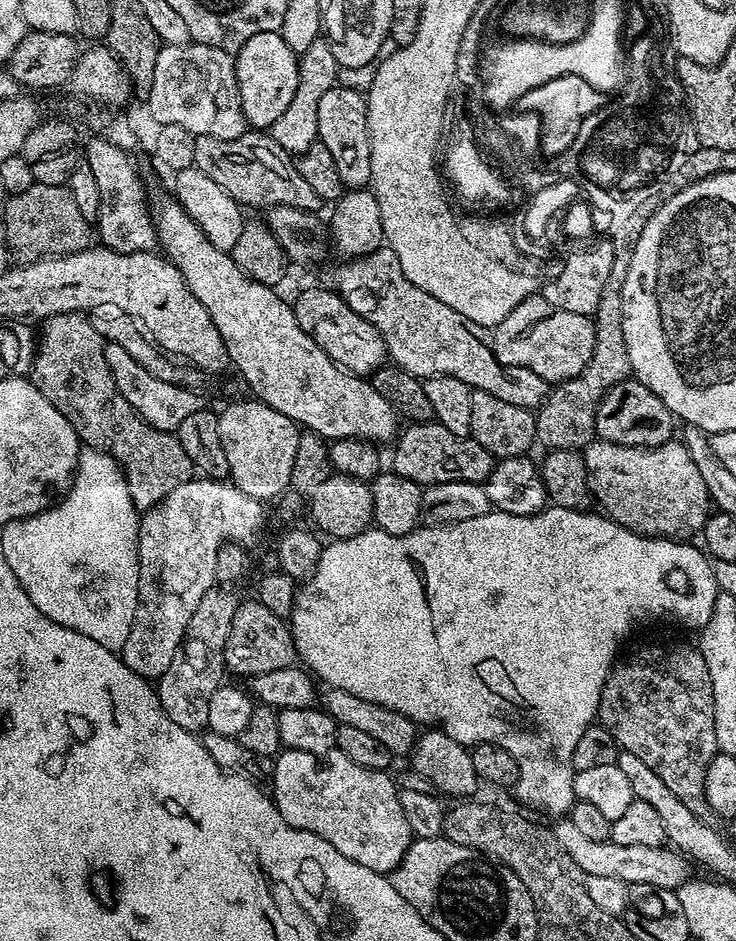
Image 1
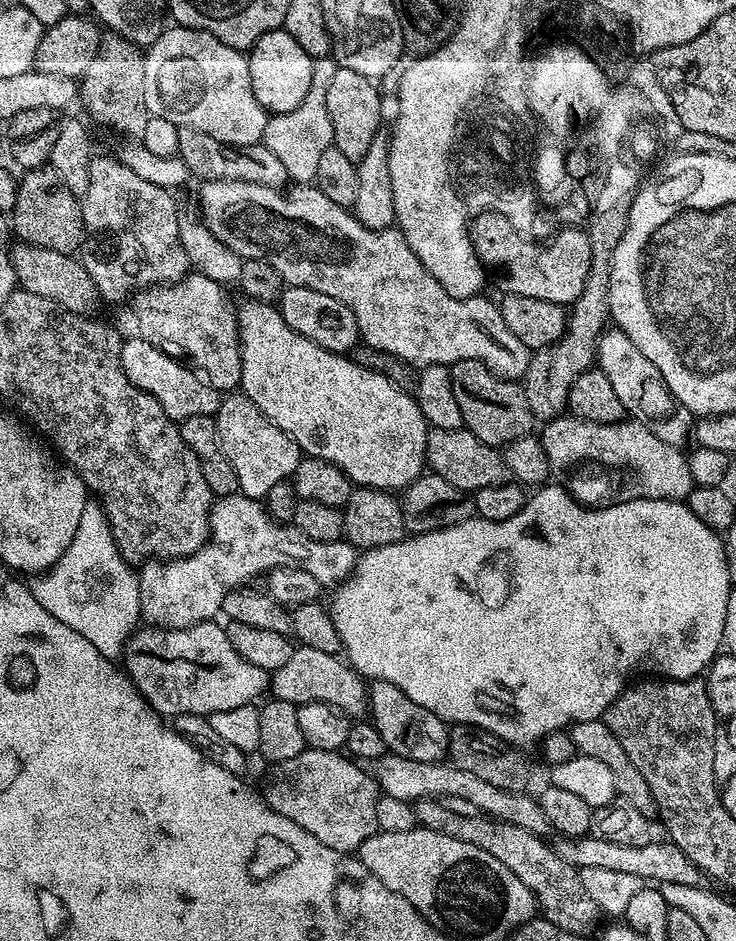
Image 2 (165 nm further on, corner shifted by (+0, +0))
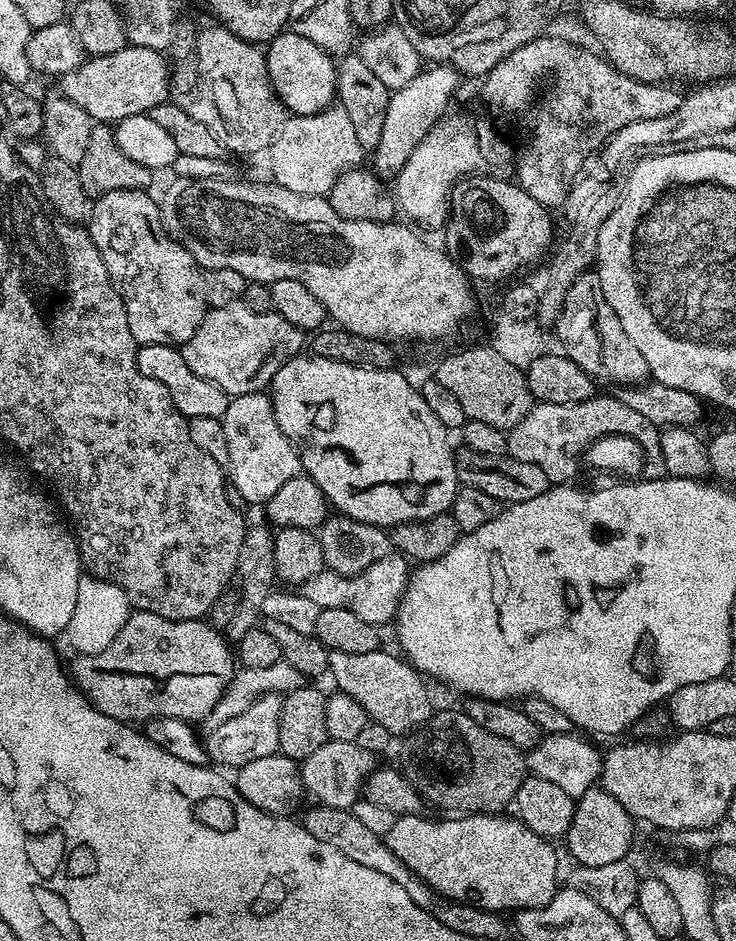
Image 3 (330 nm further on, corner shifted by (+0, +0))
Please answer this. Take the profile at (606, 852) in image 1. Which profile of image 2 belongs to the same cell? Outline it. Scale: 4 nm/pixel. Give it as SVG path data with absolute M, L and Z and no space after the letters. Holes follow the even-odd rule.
M385 754L375 761L374 775L381 793L390 798L402 798L409 802L451 796L463 798L469 800L473 806L478 806L481 814L491 816L494 820L505 820L507 824L522 826L522 830L530 830L536 836L543 838L550 832L546 814L542 814L542 806L535 795L498 790L498 786L490 786L490 782L485 782L482 778L457 768L451 762L414 762L405 756Z

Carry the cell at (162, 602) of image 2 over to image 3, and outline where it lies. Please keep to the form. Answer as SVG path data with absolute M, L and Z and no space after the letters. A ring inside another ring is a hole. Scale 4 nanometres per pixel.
M393 554L386 558L378 558L374 566L366 566L362 574L357 576L343 576L337 572L327 570L314 574L304 584L299 585L298 591L310 598L314 606L333 608L334 610L350 610L358 614L358 618L377 626L391 621L400 609L400 602L404 599L404 591L408 588L410 575L410 561L407 556ZM409 567L409 568L408 568Z

